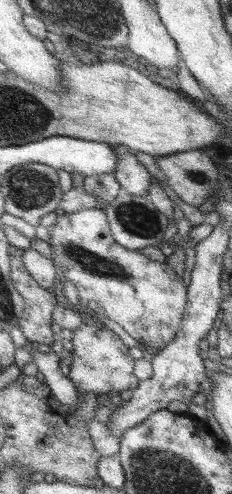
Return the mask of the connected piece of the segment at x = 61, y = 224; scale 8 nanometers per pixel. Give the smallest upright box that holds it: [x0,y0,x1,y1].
[47,210,187,350]

